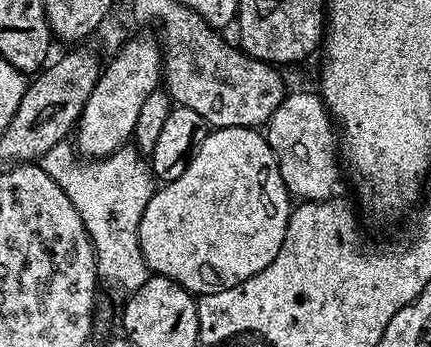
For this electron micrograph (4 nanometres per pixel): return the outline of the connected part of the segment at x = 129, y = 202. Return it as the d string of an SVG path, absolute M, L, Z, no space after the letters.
M126 145L109 156L88 160L81 169L73 171L69 167L46 164L46 174L69 195L86 225L91 225L91 217L107 219L103 213L111 213L119 207L146 207L157 188L157 179L151 171L144 154L133 145Z

